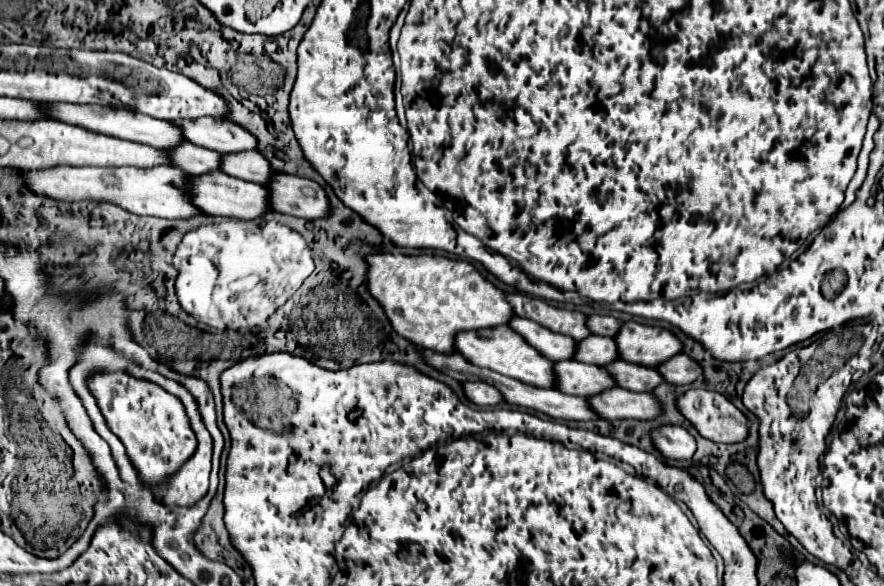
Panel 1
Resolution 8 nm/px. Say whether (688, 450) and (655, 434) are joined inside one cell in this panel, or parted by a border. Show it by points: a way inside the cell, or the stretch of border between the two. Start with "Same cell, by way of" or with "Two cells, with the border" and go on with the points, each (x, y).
Same cell, by way of (673, 449)

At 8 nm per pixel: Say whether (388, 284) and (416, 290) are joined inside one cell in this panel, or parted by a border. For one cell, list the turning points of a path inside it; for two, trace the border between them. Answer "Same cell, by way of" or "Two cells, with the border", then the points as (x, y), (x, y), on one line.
Same cell, by way of (402, 291)

